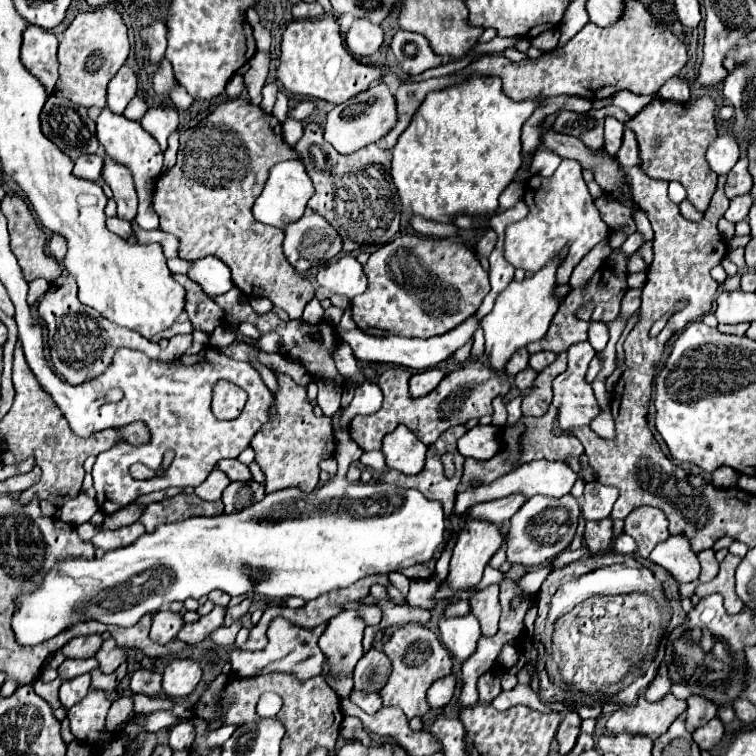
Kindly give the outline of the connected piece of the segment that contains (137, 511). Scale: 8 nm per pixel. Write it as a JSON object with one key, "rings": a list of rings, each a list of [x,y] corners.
{"rings":[[[130,504],[130,506],[126,506],[126,508],[122,508],[122,510],[114,512],[114,514],[108,514],[108,516],[106,516],[106,522],[104,522],[104,526],[102,526],[102,530],[104,530],[104,528],[116,530],[116,528],[134,524],[134,522],[142,516],[142,508],[144,508],[144,506],[140,506],[140,504]]]}

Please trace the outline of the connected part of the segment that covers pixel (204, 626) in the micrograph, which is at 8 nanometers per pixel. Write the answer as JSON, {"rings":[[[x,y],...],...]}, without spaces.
{"rings":[[[216,606],[210,614],[202,616],[198,622],[194,622],[194,624],[184,624],[182,630],[178,632],[178,638],[180,638],[182,642],[186,642],[186,644],[198,644],[198,642],[202,642],[212,630],[216,630],[216,628],[222,626],[222,622],[224,622],[224,612],[226,612],[226,608]]]}

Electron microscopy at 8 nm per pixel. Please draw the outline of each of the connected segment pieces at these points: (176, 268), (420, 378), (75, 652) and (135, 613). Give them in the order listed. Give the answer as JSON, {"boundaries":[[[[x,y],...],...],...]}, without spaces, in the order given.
{"boundaries":[[[[177,257],[167,260],[167,265],[172,274],[187,274],[192,262],[193,261],[186,261]]],[[[430,368],[424,372],[418,372],[410,378],[410,394],[414,398],[426,396],[430,390],[434,390],[438,386],[438,382],[444,378],[444,372],[440,368]]],[[[90,634],[90,636],[78,636],[70,640],[62,648],[62,652],[66,658],[92,658],[100,650],[100,646],[102,646],[100,634]]],[[[338,458],[338,462],[340,466],[336,476],[310,494],[298,488],[278,490],[234,514],[194,516],[182,522],[160,524],[152,534],[146,532],[130,546],[110,550],[102,558],[66,556],[58,560],[36,590],[16,596],[12,616],[16,642],[20,646],[36,646],[86,620],[134,626],[144,614],[164,610],[176,600],[198,600],[212,590],[222,590],[230,596],[254,592],[274,600],[290,596],[314,600],[330,590],[346,588],[360,578],[388,574],[430,560],[436,548],[444,544],[442,504],[424,498],[414,488],[408,490],[392,484],[348,484],[344,478],[344,458]]]]}

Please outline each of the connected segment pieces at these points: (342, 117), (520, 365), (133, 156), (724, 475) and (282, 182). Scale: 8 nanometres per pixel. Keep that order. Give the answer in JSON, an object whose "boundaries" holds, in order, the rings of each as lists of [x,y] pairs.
{"boundaries":[[[[380,82],[378,86],[372,86],[370,90],[358,94],[358,98],[352,98],[350,102],[334,106],[334,110],[326,118],[324,140],[330,142],[340,154],[350,154],[372,142],[380,142],[386,136],[386,130],[394,126],[394,122],[396,122],[394,96],[390,94],[388,86]]],[[[520,348],[516,354],[512,354],[512,358],[510,358],[510,360],[506,362],[506,366],[504,366],[506,376],[514,378],[520,370],[524,370],[524,368],[528,366],[528,358],[530,358],[530,354],[528,354],[526,348]]],[[[104,108],[100,112],[96,128],[98,128],[98,142],[104,146],[106,154],[110,154],[110,158],[114,158],[116,162],[122,162],[134,176],[138,202],[140,202],[138,214],[134,220],[144,230],[158,230],[160,228],[158,214],[154,214],[154,208],[150,206],[150,186],[154,186],[154,178],[158,178],[158,174],[162,172],[162,162],[164,162],[164,152],[160,150],[158,142],[146,130],[142,130],[142,126],[138,122],[132,122],[132,120],[126,120],[124,116],[112,114],[108,108]]],[[[722,466],[716,472],[712,472],[712,484],[718,488],[728,488],[734,486],[736,482],[738,482],[738,472],[728,466]]],[[[300,160],[280,162],[270,170],[270,178],[268,178],[262,194],[256,198],[256,202],[252,206],[252,214],[258,222],[284,230],[288,224],[302,218],[302,214],[306,210],[306,202],[310,200],[310,194],[312,194],[312,182],[304,170],[304,164]]]]}

